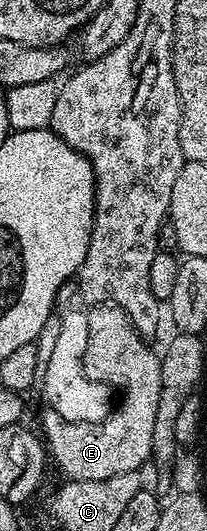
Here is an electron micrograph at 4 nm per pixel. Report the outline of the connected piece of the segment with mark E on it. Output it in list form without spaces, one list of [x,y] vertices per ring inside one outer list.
[[[95,306],[87,313],[89,318],[89,346],[83,359],[87,376],[100,384],[110,384],[121,393],[117,407],[102,424],[70,424],[55,412],[44,411],[42,437],[49,447],[53,464],[64,472],[67,480],[99,480],[112,478],[126,472],[139,472],[143,463],[151,460],[153,446],[153,424],[157,422],[157,402],[161,398],[161,366],[157,352],[150,348],[148,341],[140,336],[133,322],[121,309],[114,306]]]

